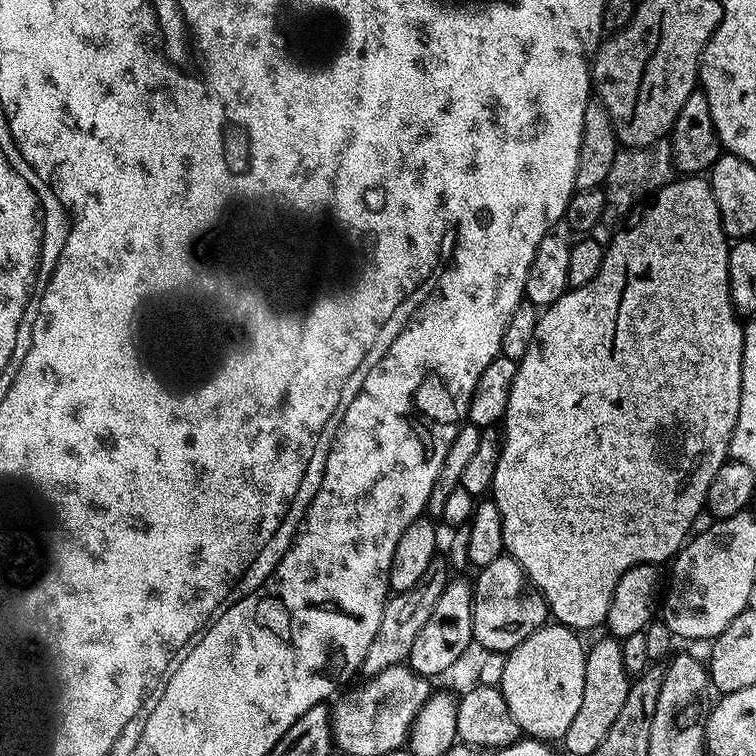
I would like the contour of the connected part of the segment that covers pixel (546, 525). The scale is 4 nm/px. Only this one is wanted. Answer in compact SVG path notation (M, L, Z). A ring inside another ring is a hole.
M688 174L680 179L684 180L679 180L679 178L673 179L671 182L663 185L651 197L651 200L653 199L652 205L641 214L640 221L637 224L632 224L629 228L621 227L619 229L621 232L612 241L607 241L604 249L604 257L602 258L602 266L598 270L598 274L594 274L594 278L590 282L586 282L586 286L578 286L565 292L562 298L558 298L553 304L547 305L541 311L538 318L538 326L534 326L534 338L530 342L530 346L526 350L524 357L517 363L514 382L510 386L510 402L506 402L506 414L502 421L502 447L500 449L500 457L498 458L498 470L494 470L494 482L490 489L490 499L498 506L498 510L502 514L504 547L507 555L520 563L521 568L524 569L524 575L531 580L533 588L548 603L548 611L551 619L565 624L567 628L573 630L596 628L599 624L603 625L607 621L608 611L611 608L611 599L614 598L614 586L618 586L618 582L622 578L622 574L626 574L626 570L630 570L639 564L663 565L663 560L666 560L666 562L671 561L684 548L690 536L688 531L691 530L692 523L699 518L700 511L702 513L705 511L710 482L714 482L714 474L718 474L718 470L726 463L730 456L728 447L730 446L730 438L734 434L735 426L732 420L738 422L736 388L742 390L742 346L744 345L744 324L732 305L730 282L724 276L724 253L729 250L730 240L729 237L724 235L718 202L712 204L714 194L712 193L711 183L696 174Z

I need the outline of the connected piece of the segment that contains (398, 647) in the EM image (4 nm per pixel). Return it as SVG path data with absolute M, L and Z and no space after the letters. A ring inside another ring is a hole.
M437 558L432 560L420 581L410 590L397 592L395 596L389 597L384 606L383 618L379 622L378 634L370 644L366 658L361 664L361 673L368 678L382 673L384 670L398 664L404 664L410 654L410 649L414 646L414 639L422 626L429 621L430 614L433 613L434 603L438 598L442 598L442 590L449 584L450 564L447 559Z

